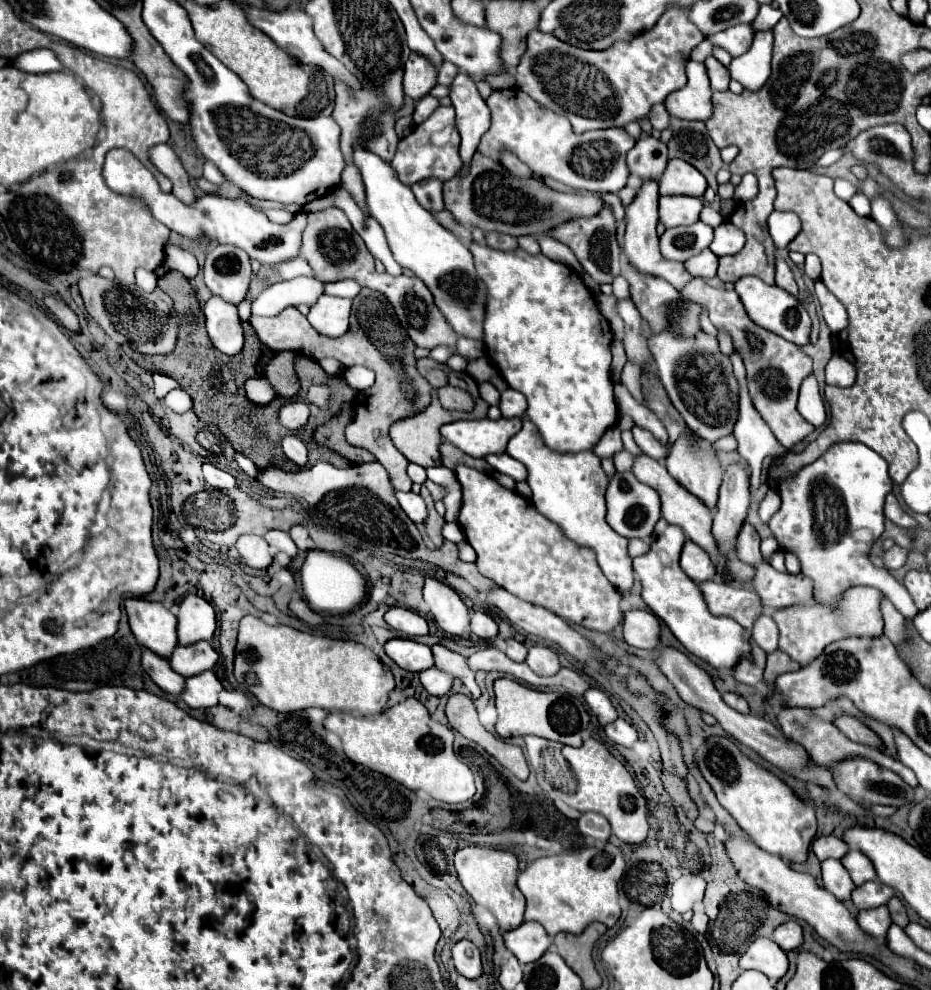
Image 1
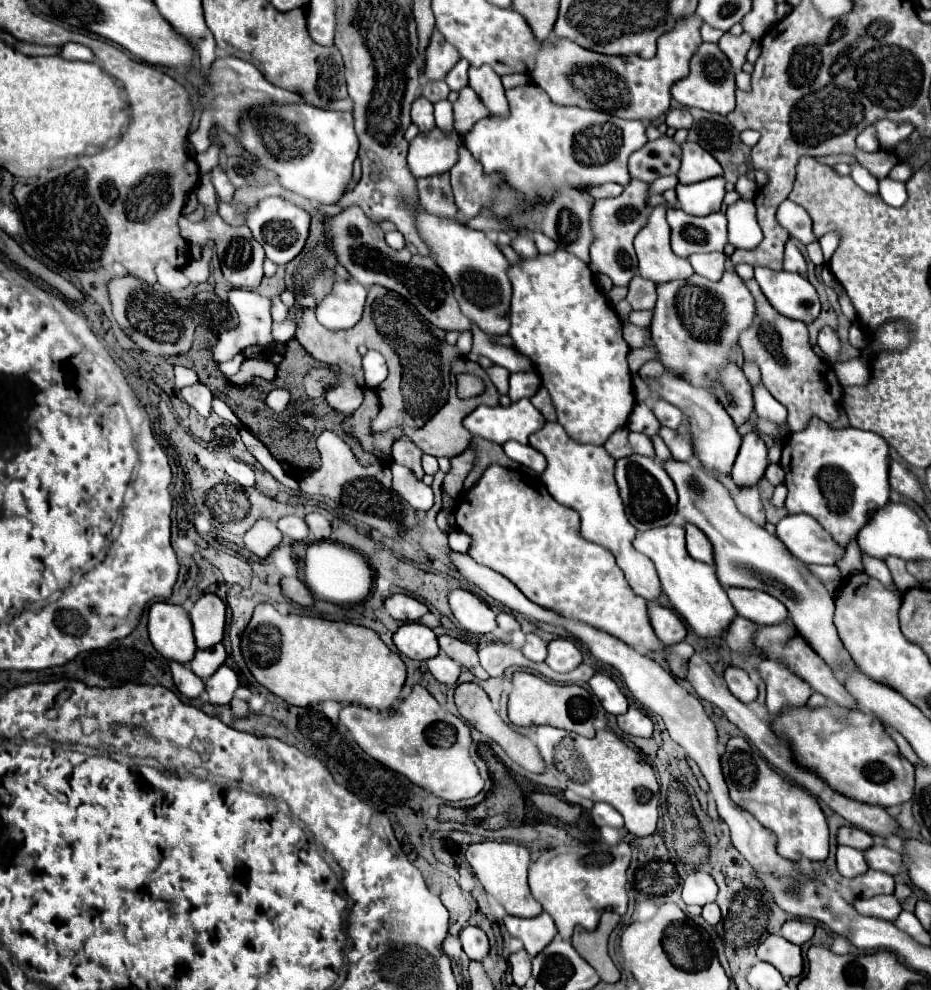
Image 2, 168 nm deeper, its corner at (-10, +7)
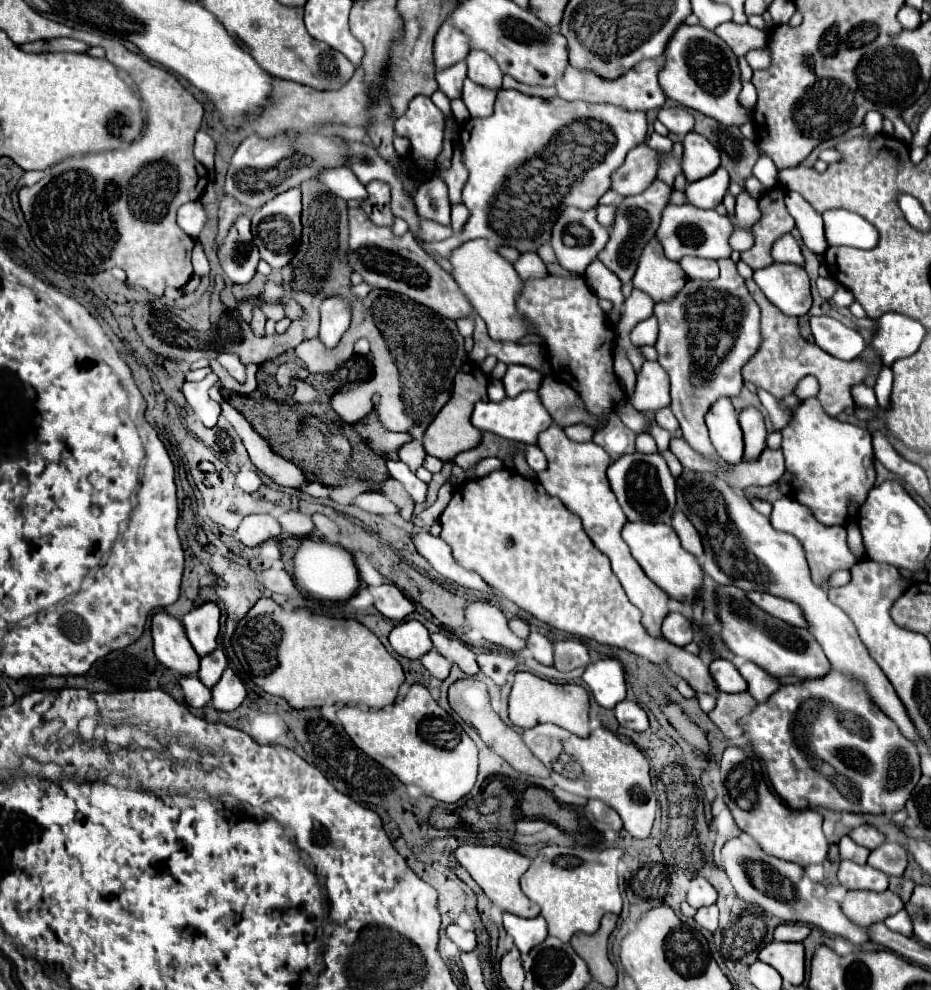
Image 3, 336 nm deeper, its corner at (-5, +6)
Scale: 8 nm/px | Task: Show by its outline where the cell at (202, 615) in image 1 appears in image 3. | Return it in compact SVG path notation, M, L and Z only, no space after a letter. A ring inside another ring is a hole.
M204 603L182 617L186 635L200 657L210 655L218 647L218 619L220 609L216 603Z

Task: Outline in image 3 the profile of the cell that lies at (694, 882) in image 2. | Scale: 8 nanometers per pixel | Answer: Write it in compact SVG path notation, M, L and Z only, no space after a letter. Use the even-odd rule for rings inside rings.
M696 877L690 883L690 891L688 891L686 901L696 909L712 905L712 903L716 903L716 889L704 877Z

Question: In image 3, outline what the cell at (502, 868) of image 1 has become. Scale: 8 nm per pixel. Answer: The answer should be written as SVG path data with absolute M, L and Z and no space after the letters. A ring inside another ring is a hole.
M462 845L454 851L456 861L472 875L472 879L482 887L488 899L498 905L502 911L518 915L518 917L536 917L540 915L538 905L530 903L530 899L520 889L520 877L528 871L530 859L504 847L486 847L486 845Z

